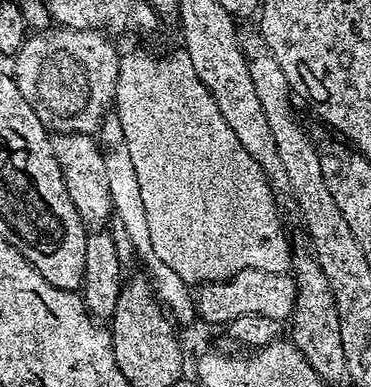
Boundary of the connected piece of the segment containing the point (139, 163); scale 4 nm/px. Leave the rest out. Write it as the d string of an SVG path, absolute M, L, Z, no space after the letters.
M185 50L170 52L167 56L149 56L146 52L130 52L126 56L125 53L118 62L118 85L114 91L114 104L123 127L124 138L127 140L128 151L132 156L136 176L139 178L140 195L148 218L152 247L157 257L162 258L173 271L181 274L214 272L215 281L229 279L249 268L264 268L281 273L287 267L286 236L282 233L282 220L278 217L278 204L274 201L276 193L270 187L270 180L256 162L256 158L252 158L252 154L248 154L248 150L242 148L236 134L232 132L232 126L224 122L224 114L220 114L212 94L206 89L204 82L200 82L196 74L196 66L192 66L192 58Z

